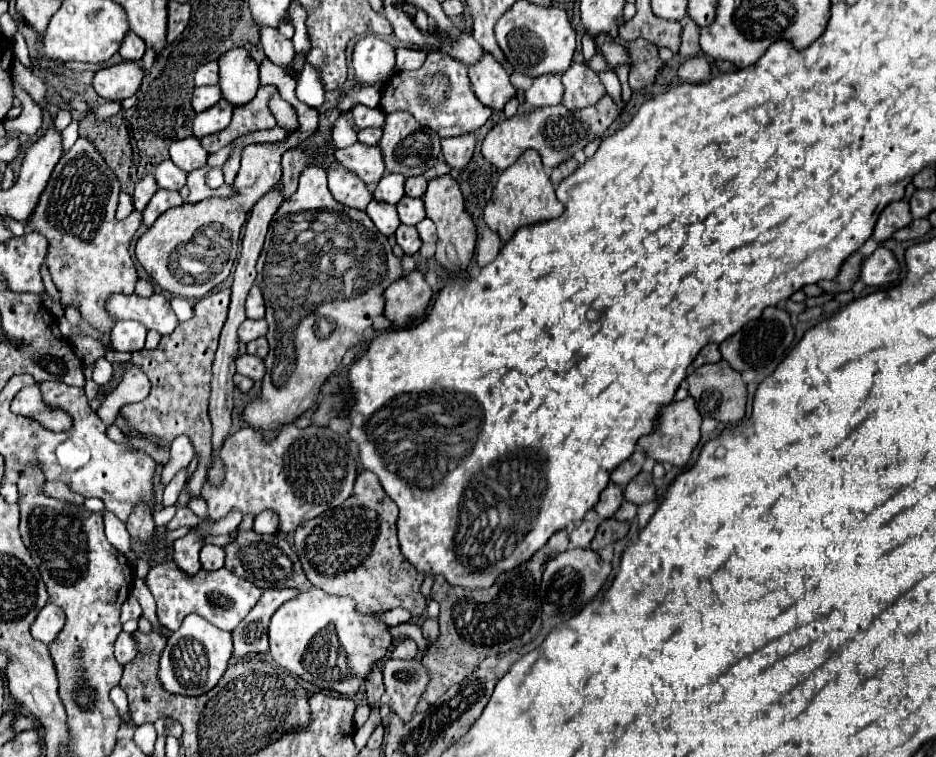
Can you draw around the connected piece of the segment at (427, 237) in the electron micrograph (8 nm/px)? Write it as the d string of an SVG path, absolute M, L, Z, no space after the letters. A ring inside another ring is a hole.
M426 217L424 221L420 221L420 223L416 225L416 229L418 229L420 239L422 239L424 245L428 245L428 243L436 243L436 225L432 223L432 219Z

